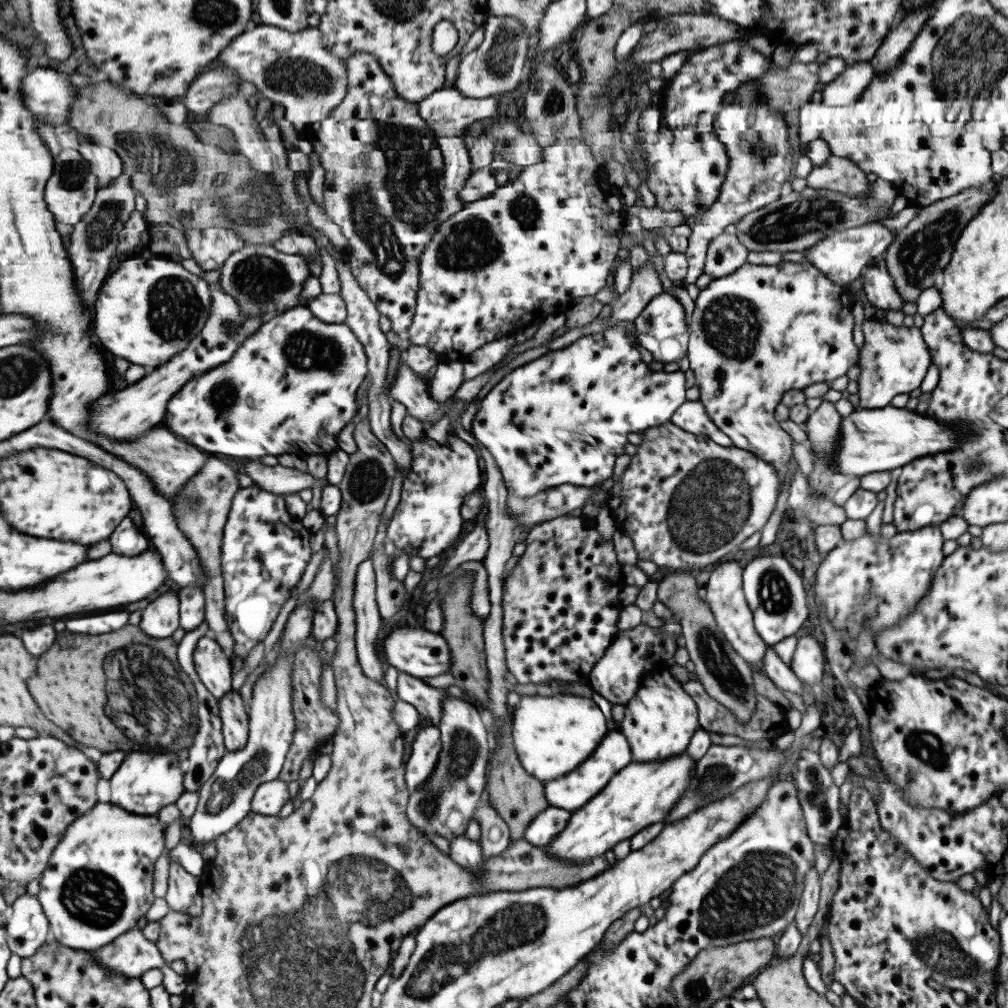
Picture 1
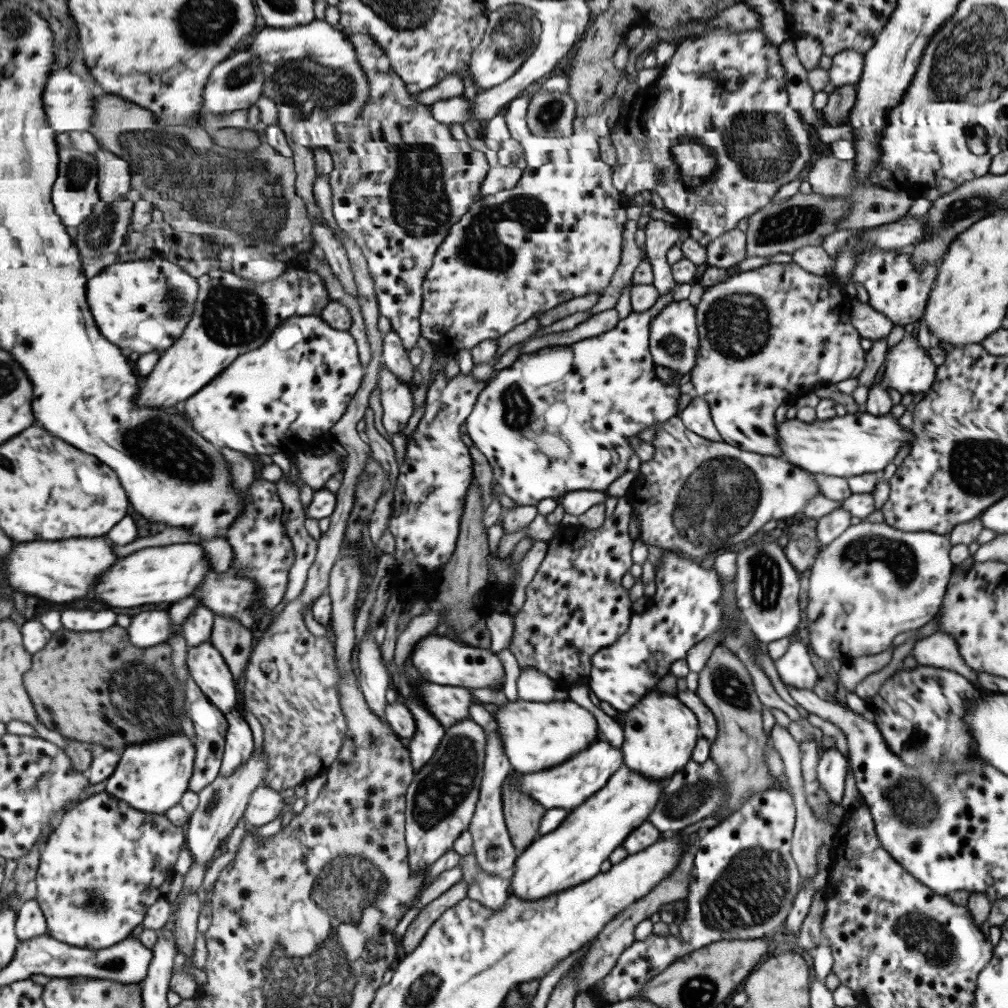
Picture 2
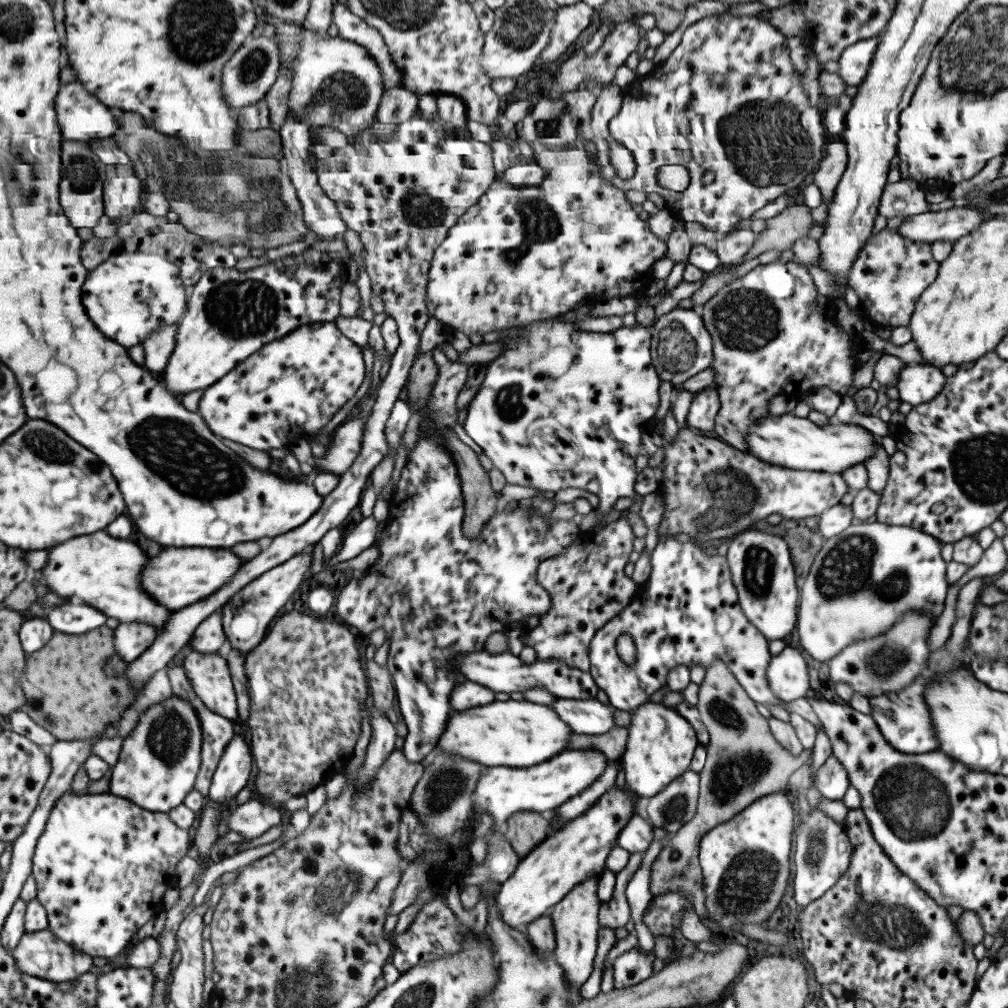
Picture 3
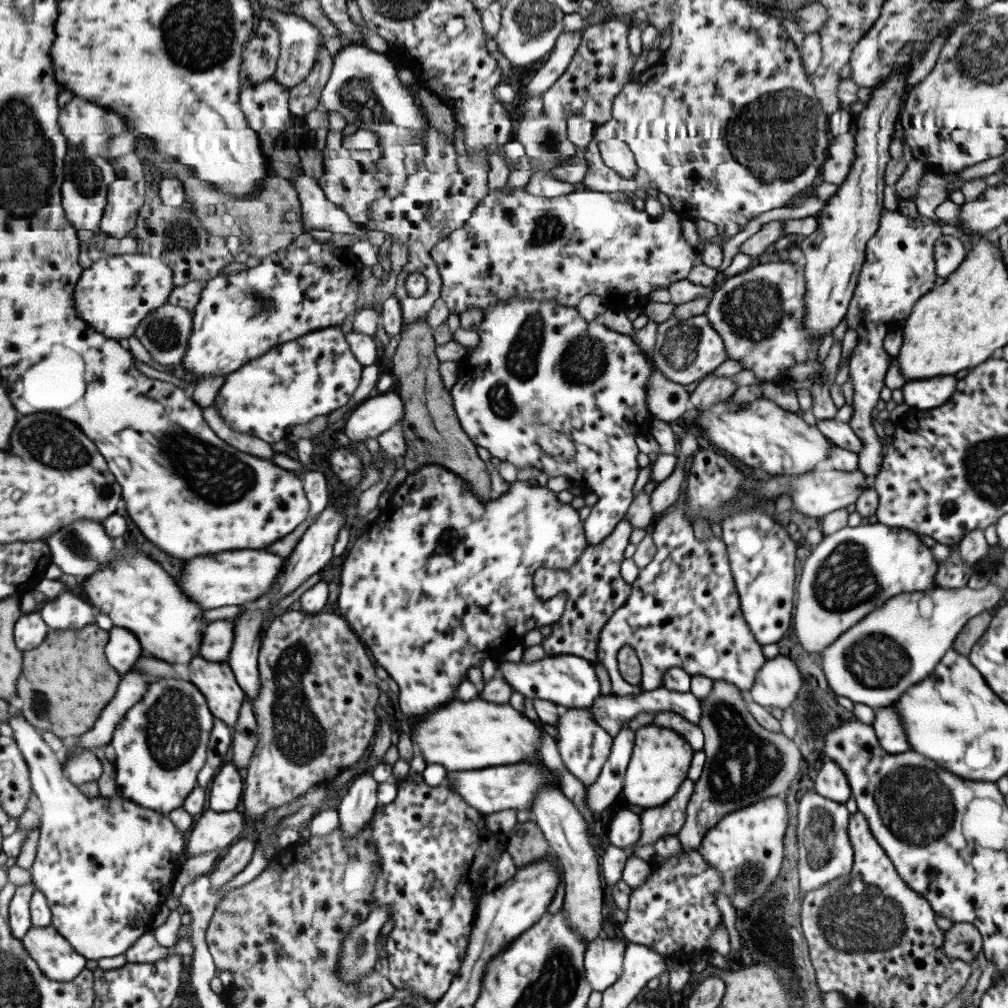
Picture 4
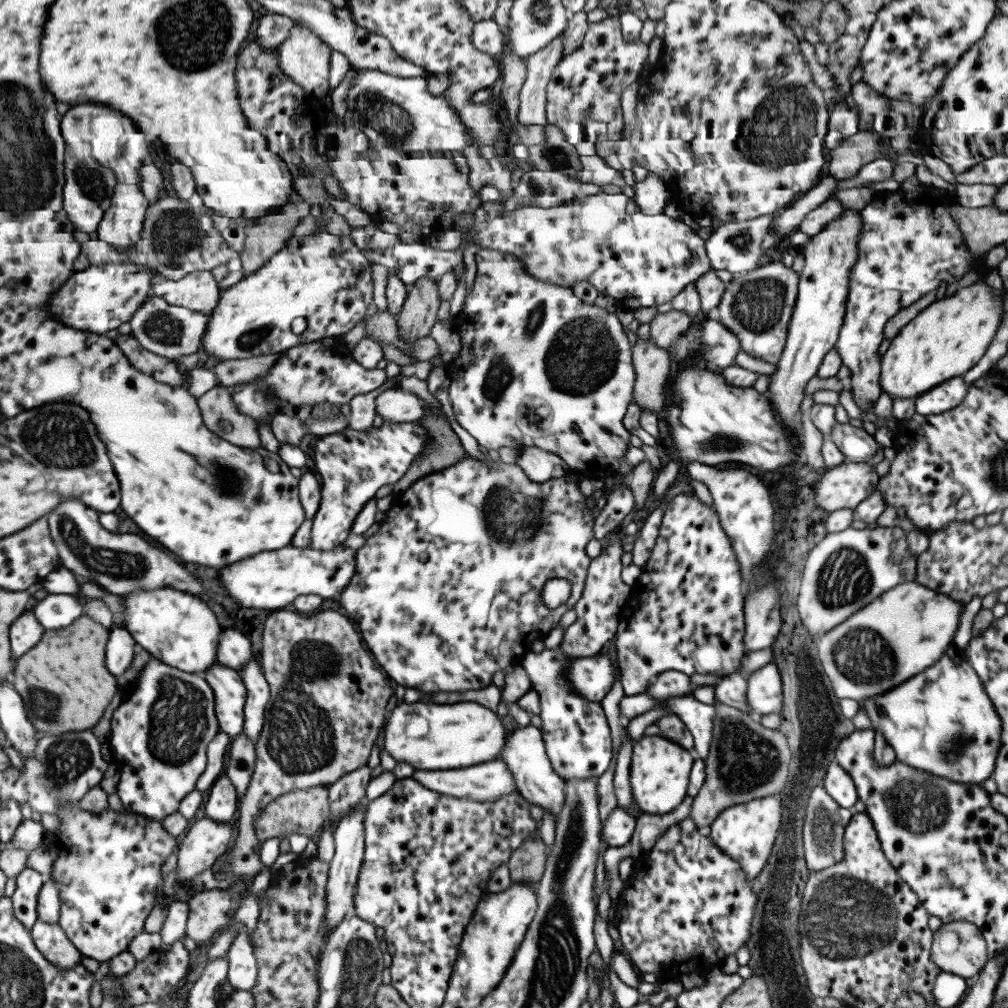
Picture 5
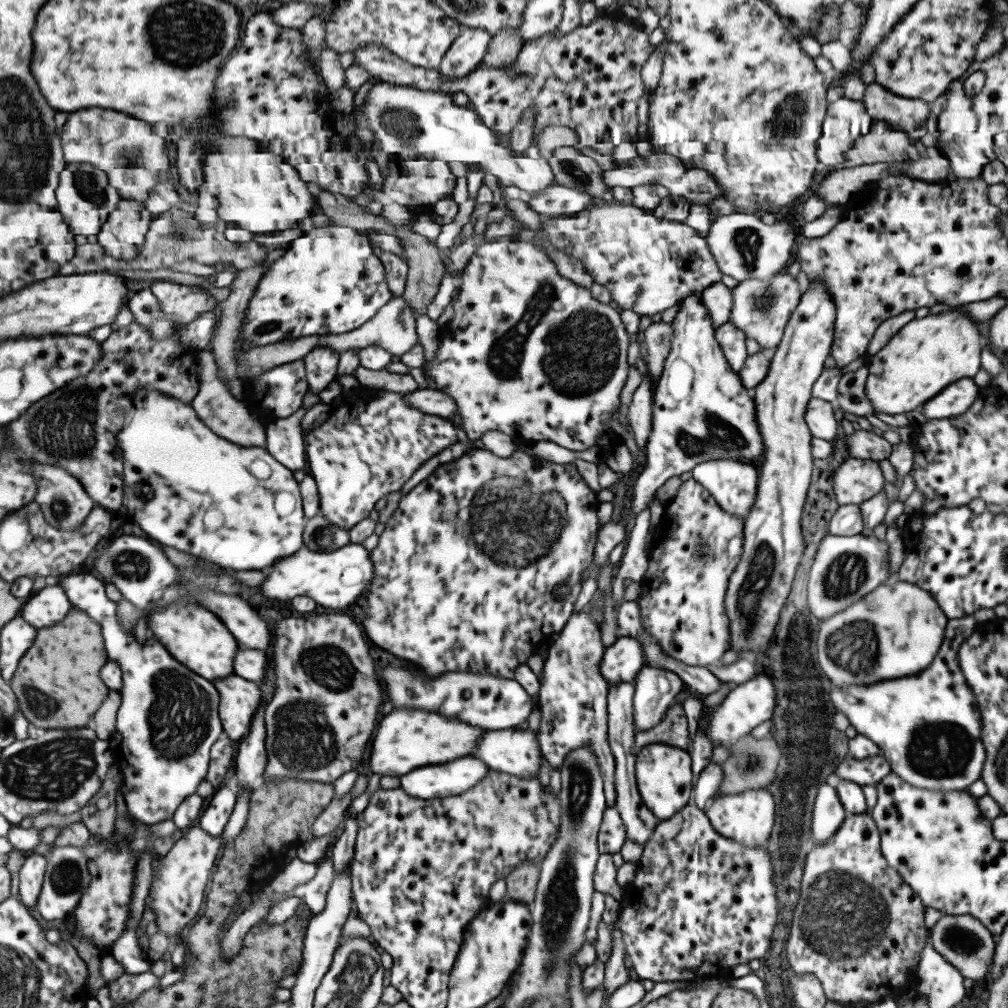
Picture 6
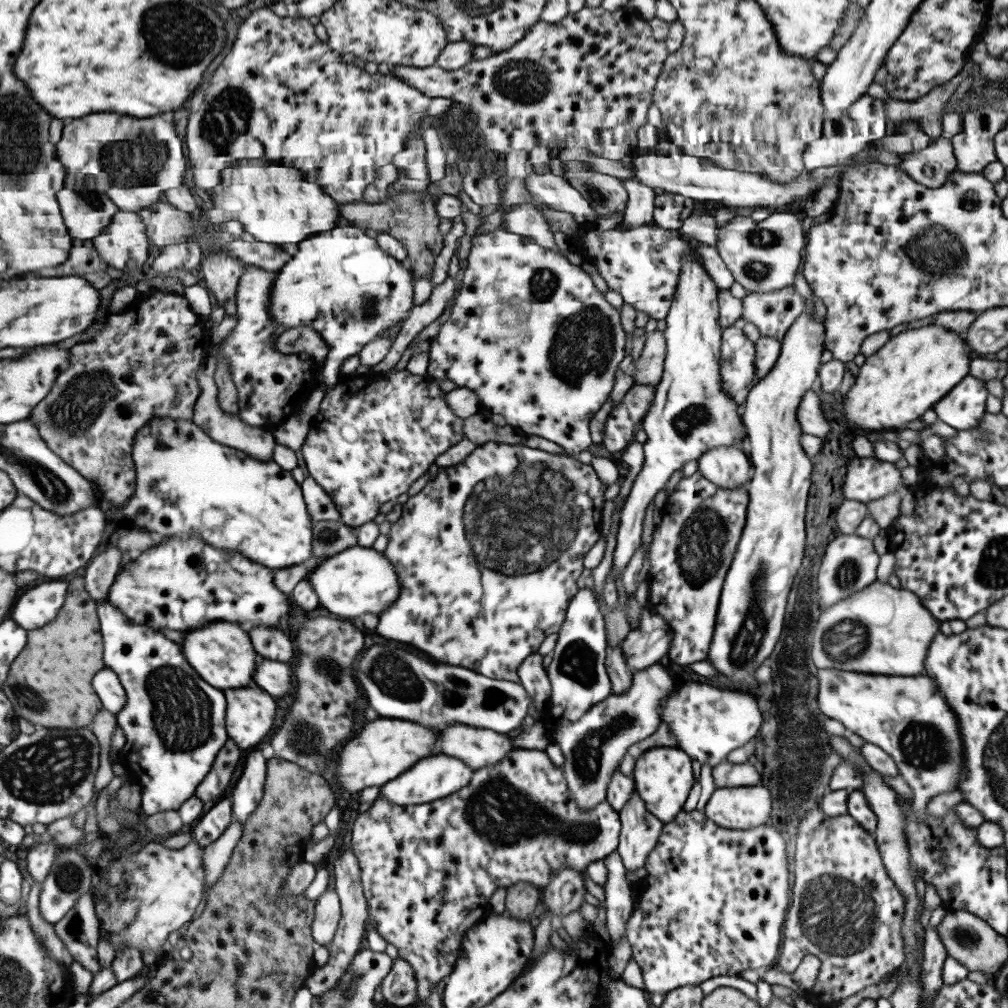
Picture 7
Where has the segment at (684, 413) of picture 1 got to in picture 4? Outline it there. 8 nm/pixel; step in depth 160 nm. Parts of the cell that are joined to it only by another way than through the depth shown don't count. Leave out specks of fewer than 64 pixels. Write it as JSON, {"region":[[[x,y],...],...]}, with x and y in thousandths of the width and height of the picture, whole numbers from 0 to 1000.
{"region":[[[701,371],[699,375],[695,375],[689,387],[683,391],[682,398],[688,407],[701,408],[709,399],[723,396],[730,386],[726,375]]]}

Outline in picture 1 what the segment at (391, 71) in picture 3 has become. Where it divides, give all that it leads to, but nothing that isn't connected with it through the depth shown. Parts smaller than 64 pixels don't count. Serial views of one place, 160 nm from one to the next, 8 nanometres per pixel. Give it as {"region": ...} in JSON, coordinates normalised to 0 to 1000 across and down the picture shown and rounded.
{"region":[[[352,51],[342,62],[343,67],[343,90],[339,100],[326,110],[322,118],[317,119],[308,128],[307,135],[310,137],[310,151],[315,153],[315,160],[322,171],[320,177],[320,207],[326,218],[336,225],[337,231],[344,237],[345,248],[340,259],[347,266],[349,276],[353,278],[358,288],[361,288],[366,298],[372,303],[374,310],[380,312],[387,317],[387,327],[393,332],[400,333],[403,325],[408,319],[413,299],[415,286],[415,258],[421,244],[427,239],[428,233],[433,229],[434,223],[440,220],[454,208],[459,206],[459,200],[453,196],[453,190],[459,187],[463,181],[463,176],[467,173],[466,154],[462,145],[458,143],[458,136],[441,136],[432,134],[422,123],[422,120],[415,114],[415,105],[412,101],[406,101],[401,97],[396,97],[389,88],[386,76],[376,65],[374,59],[369,54],[359,51]]]}

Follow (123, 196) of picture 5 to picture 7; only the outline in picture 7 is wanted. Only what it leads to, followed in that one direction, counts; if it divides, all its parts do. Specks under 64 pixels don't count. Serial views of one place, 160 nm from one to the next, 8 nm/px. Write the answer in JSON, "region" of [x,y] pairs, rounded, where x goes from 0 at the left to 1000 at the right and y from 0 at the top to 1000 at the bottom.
{"region":[[[118,208],[90,240],[104,262],[129,272],[140,266],[150,244],[140,215],[136,211]]]}

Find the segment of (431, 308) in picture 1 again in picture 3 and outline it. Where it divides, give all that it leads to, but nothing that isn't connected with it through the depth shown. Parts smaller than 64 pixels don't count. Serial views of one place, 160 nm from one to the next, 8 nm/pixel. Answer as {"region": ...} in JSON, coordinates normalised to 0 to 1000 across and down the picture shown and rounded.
{"region":[[[606,82],[592,92],[592,97],[588,101],[586,109],[584,109],[583,117],[572,122],[569,145],[563,146],[558,150],[543,152],[541,147],[533,140],[523,140],[517,137],[513,137],[510,140],[522,141],[523,145],[530,151],[527,160],[542,171],[539,179],[533,185],[502,186],[499,181],[491,179],[483,187],[483,189],[475,195],[475,198],[451,219],[451,222],[443,229],[442,235],[438,239],[438,242],[431,248],[424,269],[421,301],[425,315],[435,315],[438,321],[439,321],[442,331],[447,328],[453,328],[461,332],[479,332],[490,327],[495,328],[507,324],[522,323],[522,321],[533,317],[541,317],[542,315],[557,313],[565,308],[572,299],[581,296],[584,292],[598,292],[598,294],[601,294],[600,298],[604,298],[605,296],[616,297],[624,295],[626,292],[639,290],[644,279],[649,277],[646,271],[646,264],[655,256],[660,256],[660,238],[653,236],[653,234],[645,230],[643,222],[640,219],[636,219],[632,214],[633,212],[626,207],[626,202],[620,197],[620,191],[612,188],[612,187],[608,187],[604,181],[600,181],[598,176],[595,176],[593,163],[587,160],[587,153],[577,148],[577,139],[595,139],[604,135],[602,129],[603,119],[606,119],[614,111],[615,103],[617,103],[618,87],[612,84]]]}

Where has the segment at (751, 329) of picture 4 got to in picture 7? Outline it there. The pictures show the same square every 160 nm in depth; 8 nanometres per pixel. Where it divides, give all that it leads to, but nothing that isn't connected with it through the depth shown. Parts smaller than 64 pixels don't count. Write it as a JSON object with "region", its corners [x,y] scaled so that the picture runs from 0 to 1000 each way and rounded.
{"region":[[[785,283],[765,290],[741,290],[734,299],[734,319],[744,319],[754,333],[769,337],[777,335],[783,322],[797,309],[797,297]]]}

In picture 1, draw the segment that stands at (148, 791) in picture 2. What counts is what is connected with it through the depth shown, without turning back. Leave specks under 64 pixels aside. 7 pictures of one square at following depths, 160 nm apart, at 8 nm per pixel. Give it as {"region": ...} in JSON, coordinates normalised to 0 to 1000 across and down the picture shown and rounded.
{"region":[[[136,745],[125,747],[118,762],[108,772],[108,797],[138,809],[154,809],[165,798],[173,798],[183,785],[182,767],[178,763],[174,746],[150,747]]]}

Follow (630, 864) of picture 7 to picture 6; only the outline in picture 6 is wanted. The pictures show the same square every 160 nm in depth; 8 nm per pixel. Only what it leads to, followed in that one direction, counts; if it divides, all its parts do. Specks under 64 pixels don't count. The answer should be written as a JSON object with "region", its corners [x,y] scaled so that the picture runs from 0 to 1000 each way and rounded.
{"region":[[[615,677],[604,679],[601,690],[601,719],[602,736],[605,740],[605,747],[609,752],[609,801],[612,803],[618,819],[620,819],[621,833],[639,838],[649,824],[650,818],[655,814],[648,810],[648,807],[639,799],[636,794],[631,774],[629,771],[629,718],[627,705],[627,690],[629,689],[628,677]]]}

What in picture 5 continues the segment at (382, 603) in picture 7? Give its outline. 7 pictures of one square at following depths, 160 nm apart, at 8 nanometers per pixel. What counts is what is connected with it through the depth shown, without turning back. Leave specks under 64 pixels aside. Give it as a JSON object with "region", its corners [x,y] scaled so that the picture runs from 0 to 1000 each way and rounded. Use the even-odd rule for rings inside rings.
{"region":[[[285,541],[280,545],[263,547],[247,552],[215,565],[215,575],[235,599],[243,603],[271,603],[287,601],[297,590],[313,589],[327,594],[338,589],[348,571],[352,569],[352,545],[334,541],[328,546],[311,546],[306,542],[293,544]],[[229,583],[229,585],[227,585]]]}

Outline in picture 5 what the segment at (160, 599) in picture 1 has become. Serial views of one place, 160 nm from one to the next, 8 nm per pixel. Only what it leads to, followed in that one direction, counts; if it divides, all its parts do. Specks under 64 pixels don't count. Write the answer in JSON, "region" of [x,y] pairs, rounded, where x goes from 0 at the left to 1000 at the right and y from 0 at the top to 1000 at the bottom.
{"region":[[[111,621],[104,638],[104,661],[112,671],[118,671],[129,661],[136,639],[122,623]]]}

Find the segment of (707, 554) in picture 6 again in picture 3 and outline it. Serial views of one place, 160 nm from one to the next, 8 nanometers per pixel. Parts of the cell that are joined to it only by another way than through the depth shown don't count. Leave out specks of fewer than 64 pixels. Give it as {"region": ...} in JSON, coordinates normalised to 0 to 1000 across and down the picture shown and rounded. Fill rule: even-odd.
{"region":[[[654,532],[653,537],[651,538],[648,547],[645,551],[645,568],[643,569],[642,575],[639,575],[638,578],[631,580],[631,587],[627,592],[627,596],[618,603],[618,605],[607,613],[603,619],[597,621],[590,629],[586,632],[584,641],[583,641],[583,668],[586,670],[590,681],[593,684],[598,685],[603,692],[603,698],[612,702],[614,704],[620,704],[623,708],[627,706],[629,702],[637,699],[638,697],[644,696],[644,690],[648,688],[654,683],[660,681],[661,679],[661,669],[663,665],[669,663],[671,660],[680,660],[682,663],[686,663],[686,660],[695,660],[696,664],[703,663],[705,659],[709,656],[717,657],[721,664],[725,666],[725,669],[731,674],[731,677],[737,682],[737,685],[741,688],[741,690],[747,696],[753,696],[753,698],[766,701],[768,699],[777,699],[784,706],[784,699],[774,695],[765,686],[761,677],[760,665],[762,658],[764,657],[765,649],[763,649],[762,638],[763,636],[760,633],[757,633],[757,630],[739,613],[737,607],[735,607],[731,588],[727,578],[725,577],[724,565],[722,564],[722,560],[719,552],[699,551],[697,547],[697,542],[690,540],[685,535],[678,535],[671,532]],[[616,629],[623,629],[627,635],[628,641],[630,642],[630,659],[628,661],[621,662],[618,660],[613,653],[613,649],[610,645],[610,636],[611,633]]]}

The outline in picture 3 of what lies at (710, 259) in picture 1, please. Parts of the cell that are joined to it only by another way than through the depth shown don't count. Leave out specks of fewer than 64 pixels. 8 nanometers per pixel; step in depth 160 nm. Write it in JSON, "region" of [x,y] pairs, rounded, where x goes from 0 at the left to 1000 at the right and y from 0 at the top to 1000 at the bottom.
{"region":[[[744,227],[718,231],[709,239],[708,249],[715,262],[735,261],[737,253],[747,244],[750,231]]]}

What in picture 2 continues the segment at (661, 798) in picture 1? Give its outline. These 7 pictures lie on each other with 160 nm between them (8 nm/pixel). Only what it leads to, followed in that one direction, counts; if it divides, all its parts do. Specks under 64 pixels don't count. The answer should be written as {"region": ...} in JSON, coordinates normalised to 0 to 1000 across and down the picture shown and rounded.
{"region":[[[616,759],[590,788],[563,805],[553,821],[520,841],[511,853],[504,887],[527,895],[589,871],[606,845],[647,807],[661,775],[646,774]]]}

